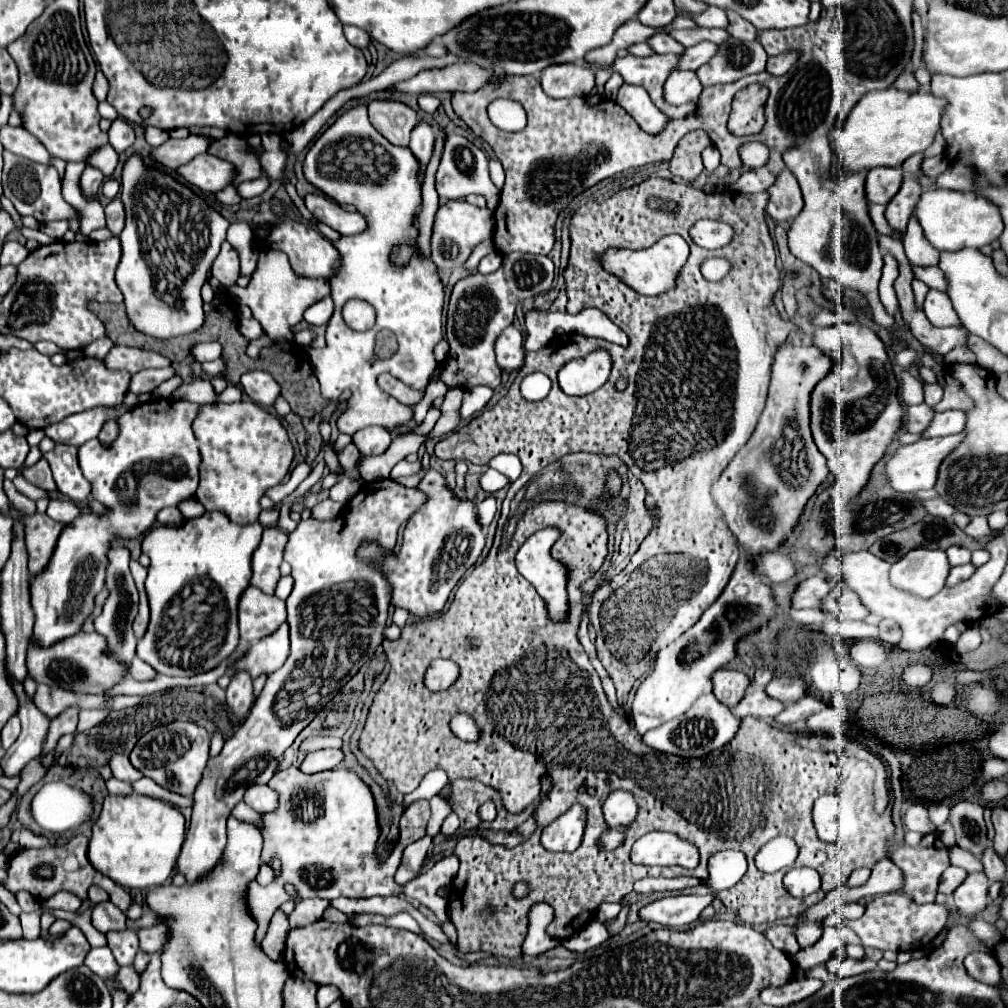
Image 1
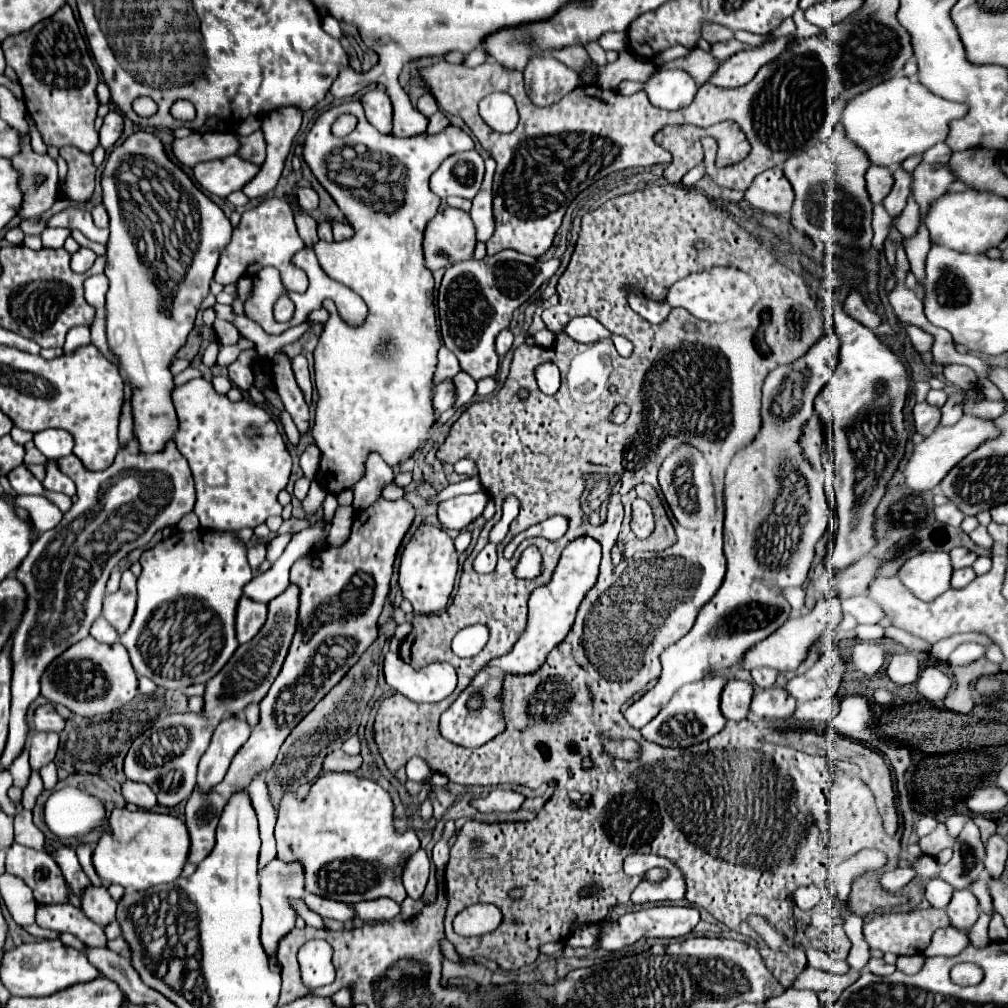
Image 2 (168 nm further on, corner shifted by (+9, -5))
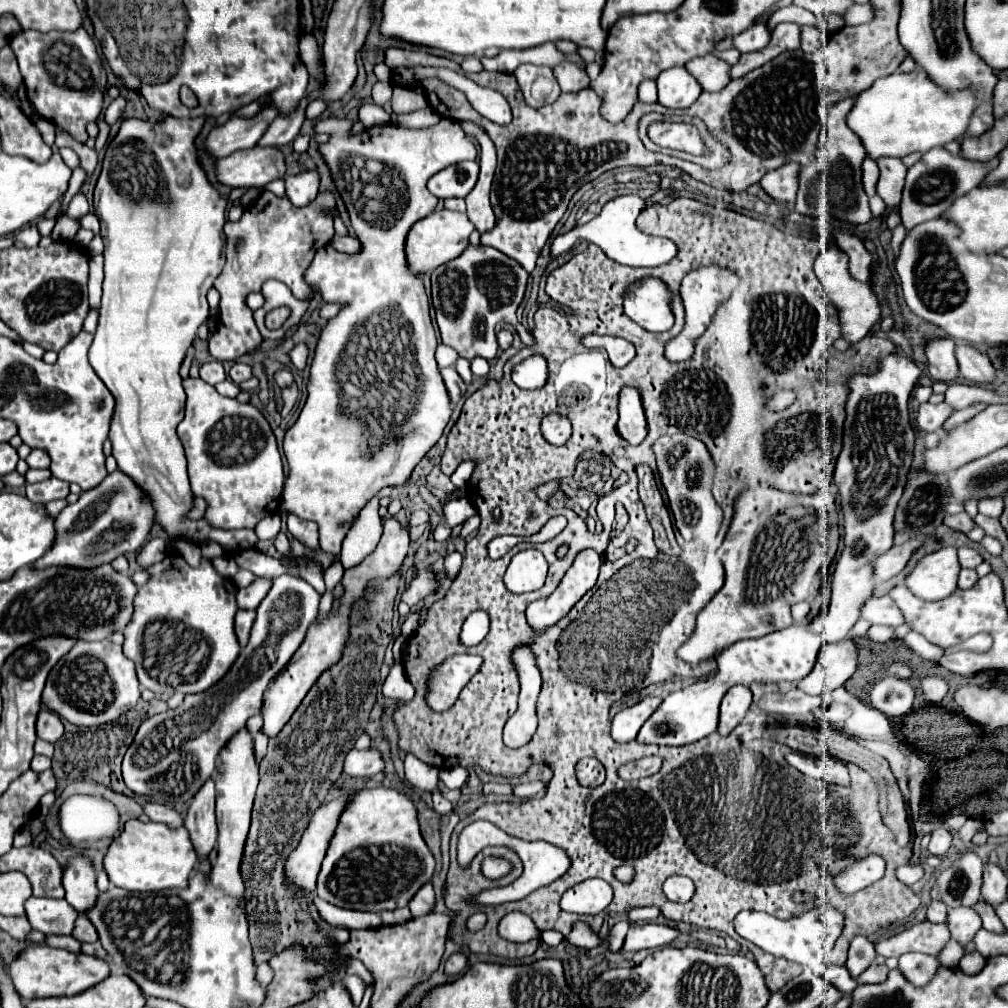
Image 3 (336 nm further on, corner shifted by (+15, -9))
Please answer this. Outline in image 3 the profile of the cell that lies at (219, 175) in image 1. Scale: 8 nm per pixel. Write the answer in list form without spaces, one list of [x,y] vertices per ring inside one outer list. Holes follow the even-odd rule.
[[[255,146],[239,150],[217,162],[217,178],[231,188],[265,186],[271,180],[283,178],[287,172],[281,148]]]

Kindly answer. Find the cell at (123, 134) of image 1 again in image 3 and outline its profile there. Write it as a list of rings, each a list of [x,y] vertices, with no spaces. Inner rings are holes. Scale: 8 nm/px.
[[[117,96],[117,98],[107,106],[107,110],[105,110],[105,122],[107,122],[107,124],[113,124],[115,120],[119,120],[121,114],[123,114],[123,110],[125,110],[125,104],[127,104],[127,100],[125,100],[123,96]]]

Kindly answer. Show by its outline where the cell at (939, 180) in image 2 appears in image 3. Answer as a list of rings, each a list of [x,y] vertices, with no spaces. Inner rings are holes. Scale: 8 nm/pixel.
[[[933,148],[933,150],[925,152],[923,158],[917,164],[913,164],[907,172],[903,198],[899,204],[901,220],[903,220],[905,228],[911,230],[913,226],[917,226],[925,220],[933,220],[933,218],[941,216],[953,204],[955,198],[977,188],[985,180],[985,176],[997,168],[997,164],[999,164],[999,155],[991,162],[975,162],[975,160],[967,160],[963,156],[953,156],[945,148]]]

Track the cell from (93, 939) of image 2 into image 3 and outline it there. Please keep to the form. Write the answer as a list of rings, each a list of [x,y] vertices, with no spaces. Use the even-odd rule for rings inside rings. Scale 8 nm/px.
[[[31,896],[25,902],[25,916],[31,928],[43,934],[71,934],[79,914],[65,900]]]

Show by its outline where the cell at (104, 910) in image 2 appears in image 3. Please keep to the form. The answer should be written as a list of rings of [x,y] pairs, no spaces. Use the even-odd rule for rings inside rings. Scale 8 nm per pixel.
[[[77,854],[71,856],[67,866],[63,866],[63,888],[65,900],[83,914],[89,910],[97,900],[97,886],[95,886],[95,870],[87,856]]]

